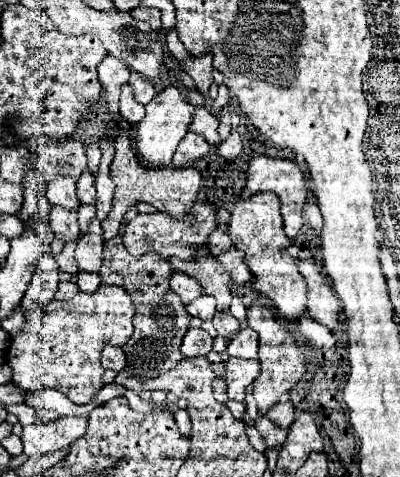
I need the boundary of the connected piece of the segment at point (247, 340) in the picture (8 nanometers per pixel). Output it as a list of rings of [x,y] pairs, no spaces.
[[[242,325],[242,331],[230,341],[228,345],[230,357],[242,357],[242,359],[256,359],[258,357],[258,335],[248,325]]]

